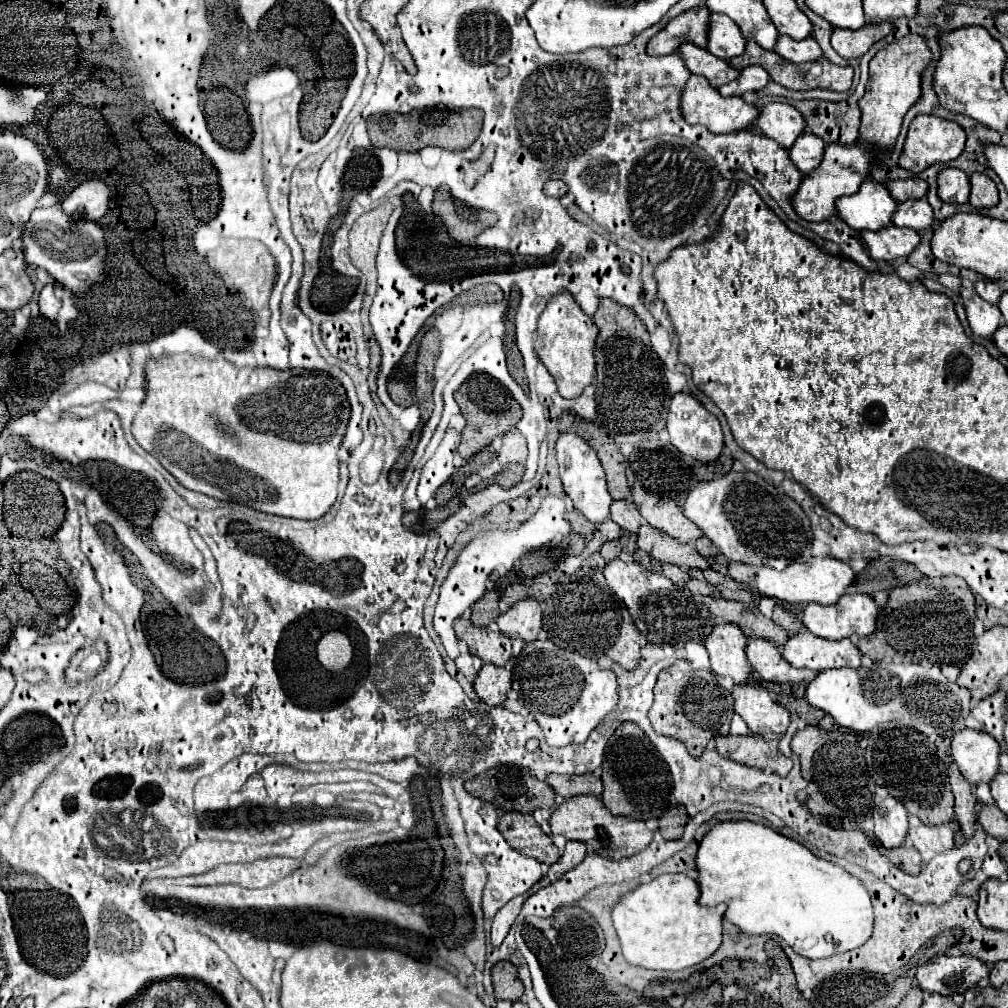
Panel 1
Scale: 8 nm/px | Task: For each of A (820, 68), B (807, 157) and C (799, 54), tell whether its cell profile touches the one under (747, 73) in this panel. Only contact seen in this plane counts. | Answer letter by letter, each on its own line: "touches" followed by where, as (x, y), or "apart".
A: touches (758, 66)
B: apart
C: apart

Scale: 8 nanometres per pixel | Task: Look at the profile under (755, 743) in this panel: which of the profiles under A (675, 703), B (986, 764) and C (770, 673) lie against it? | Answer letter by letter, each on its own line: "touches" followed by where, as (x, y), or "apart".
A: touches (720, 735)
B: apart
C: apart

